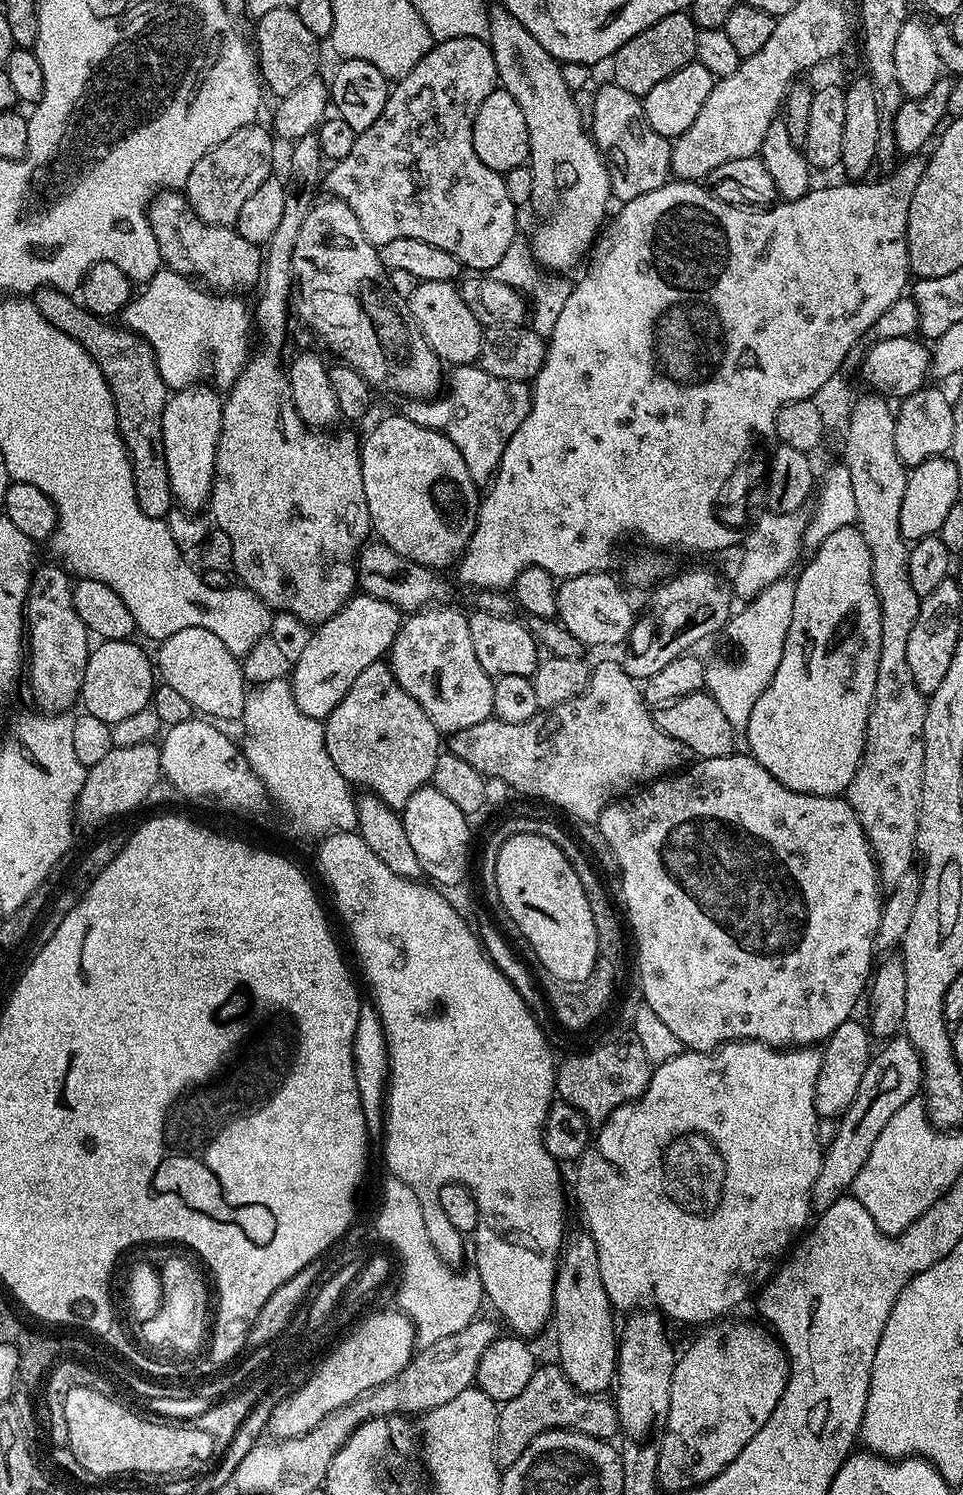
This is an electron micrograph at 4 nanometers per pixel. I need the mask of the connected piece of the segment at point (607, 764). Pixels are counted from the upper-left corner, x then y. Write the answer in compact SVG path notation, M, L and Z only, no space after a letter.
M619 659L604 660L591 669L588 677L588 690L568 704L555 710L537 714L530 722L502 722L489 718L478 722L478 726L466 726L466 730L451 733L447 741L447 751L458 754L464 762L470 762L485 778L497 776L512 788L513 793L533 796L545 800L556 808L561 808L568 816L581 820L584 824L595 825L602 810L613 800L631 793L637 785L643 786L659 780L689 763L688 748L670 738L656 725L656 717L646 705L645 697L637 681L626 674Z

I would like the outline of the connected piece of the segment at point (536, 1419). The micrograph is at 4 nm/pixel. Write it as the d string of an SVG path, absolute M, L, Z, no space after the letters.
M541 1363L534 1370L530 1382L526 1382L522 1394L503 1401L499 1405L498 1430L496 1431L496 1467L503 1470L509 1468L544 1432L553 1428L567 1428L574 1432L584 1432L588 1436L597 1436L600 1440L611 1441L620 1427L620 1415L611 1399L600 1394L579 1392L566 1378L559 1363Z

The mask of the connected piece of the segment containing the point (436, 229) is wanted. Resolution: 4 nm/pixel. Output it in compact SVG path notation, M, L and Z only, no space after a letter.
M450 38L433 43L432 49L389 91L386 110L378 114L378 122L374 122L374 126L359 133L350 154L346 154L346 158L335 161L329 167L332 169L329 172L327 169L322 176L323 187L329 188L332 191L329 193L335 199L346 202L346 206L354 210L354 218L358 218L371 244L379 246L386 242L394 242L394 238L418 238L418 242L430 242L430 246L438 246L438 250L446 250L446 254L454 254L454 258L458 258L465 269L472 268L468 270L479 270L484 274L488 274L491 268L505 257L506 250L510 249L511 244L518 239L518 232L516 232L518 206L510 202L510 194L506 194L503 175L490 170L490 166L486 166L486 162L482 162L478 154L474 154L474 118L478 114L478 106L482 106L484 99L497 91L497 88L496 63L489 41L478 38Z

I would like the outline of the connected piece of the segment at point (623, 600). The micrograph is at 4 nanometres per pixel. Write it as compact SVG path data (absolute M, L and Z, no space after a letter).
M591 572L569 576L559 581L556 589L556 616L582 646L604 648L607 644L623 645L634 623L632 604L620 589L621 581L608 572Z

